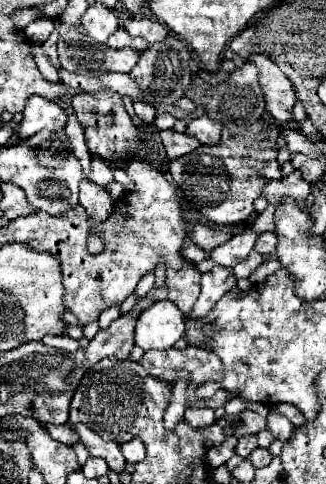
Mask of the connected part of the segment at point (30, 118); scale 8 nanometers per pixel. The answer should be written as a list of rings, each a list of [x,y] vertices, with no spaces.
[[[33,95],[27,99],[27,105],[23,109],[23,121],[19,123],[17,135],[21,141],[25,141],[43,129],[61,131],[65,127],[65,121],[67,113],[57,103]]]

